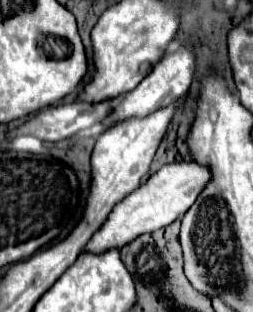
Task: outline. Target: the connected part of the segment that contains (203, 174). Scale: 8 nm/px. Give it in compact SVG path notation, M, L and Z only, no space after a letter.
M193 161L187 163L171 163L161 167L157 173L153 173L145 185L139 185L135 193L127 195L123 203L115 205L115 211L107 217L107 223L91 237L91 243L87 243L87 251L83 253L103 253L109 251L109 247L125 247L133 239L137 239L143 233L157 231L169 223L173 223L179 215L185 215L185 211L195 203L203 187L209 183L211 171L207 167L201 167Z

